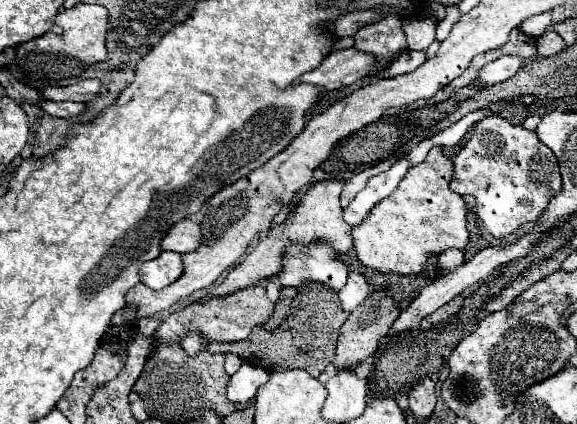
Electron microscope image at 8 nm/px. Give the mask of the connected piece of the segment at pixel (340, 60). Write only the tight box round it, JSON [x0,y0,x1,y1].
[294,49,378,91]

